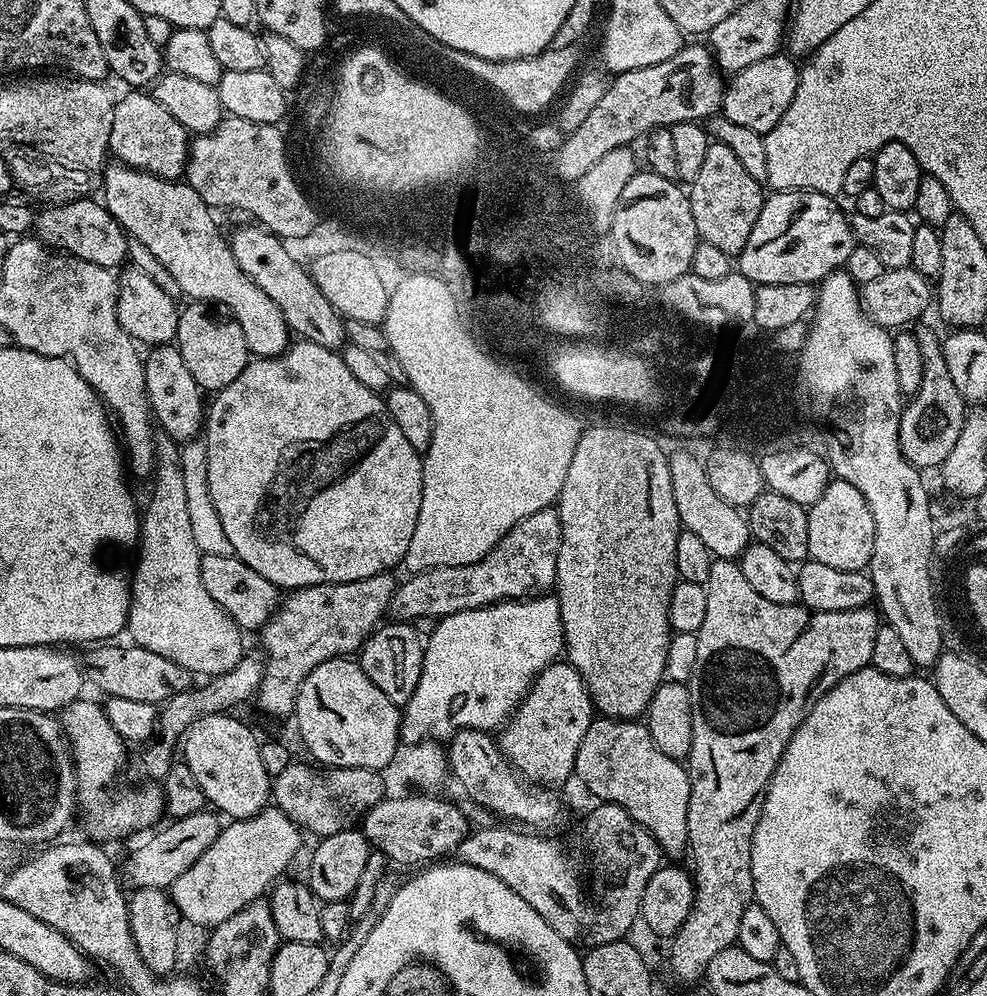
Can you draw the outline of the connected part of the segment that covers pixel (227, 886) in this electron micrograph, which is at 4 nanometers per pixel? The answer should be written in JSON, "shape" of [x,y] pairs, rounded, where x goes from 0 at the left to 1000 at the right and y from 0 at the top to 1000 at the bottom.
{"shape":[[[280,809],[248,823],[235,823],[213,845],[213,853],[174,887],[172,899],[183,921],[206,934],[221,931],[245,910],[264,903],[289,879],[292,866],[304,855],[305,832]]]}

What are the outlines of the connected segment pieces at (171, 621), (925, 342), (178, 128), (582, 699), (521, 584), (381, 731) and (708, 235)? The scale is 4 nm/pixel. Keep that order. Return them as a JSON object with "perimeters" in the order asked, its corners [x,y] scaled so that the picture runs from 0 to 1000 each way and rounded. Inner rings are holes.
{"perimeters":[[[[159,433],[158,468],[153,479],[154,495],[150,498],[150,507],[145,507],[142,519],[142,559],[138,562],[138,575],[132,578],[132,601],[130,604],[129,638],[134,638],[133,646],[147,650],[165,661],[172,662],[180,669],[186,670],[194,677],[204,681],[214,681],[229,677],[249,657],[244,631],[236,624],[233,616],[213,600],[209,588],[205,588],[203,575],[204,554],[201,544],[197,544],[197,536],[193,529],[193,516],[188,508],[188,483],[184,480],[183,447],[172,440],[172,436]]],[[[934,327],[926,336],[933,348],[934,385],[927,398],[913,411],[911,448],[919,462],[928,470],[946,472],[955,466],[958,457],[963,456],[971,442],[979,421],[979,404],[964,383],[951,335],[949,337],[944,330]]],[[[130,90],[127,96],[117,101],[112,123],[109,152],[123,165],[162,177],[165,181],[182,181],[190,168],[193,134],[187,131],[180,118],[174,117],[160,102],[146,90]]],[[[574,665],[553,669],[537,694],[505,735],[507,756],[532,784],[543,789],[563,789],[581,782],[586,749],[602,722],[600,702],[586,673]]],[[[562,509],[550,510],[544,512],[543,515],[537,516],[537,520],[529,520],[529,524],[525,524],[519,529],[507,543],[498,549],[497,552],[491,556],[487,562],[472,568],[444,568],[437,570],[431,574],[422,574],[414,577],[414,582],[406,581],[401,587],[401,595],[395,600],[393,605],[392,617],[401,624],[422,624],[421,622],[434,622],[441,624],[447,618],[455,618],[456,616],[464,616],[468,612],[480,612],[487,610],[489,606],[504,606],[506,602],[533,602],[536,598],[549,598],[552,597],[562,587],[563,573],[565,572],[565,552],[569,548],[569,524],[567,523],[567,515]]],[[[341,661],[326,665],[326,669],[318,669],[314,677],[310,677],[310,685],[302,693],[298,724],[304,734],[304,743],[312,750],[319,766],[324,769],[338,771],[376,771],[386,773],[400,761],[402,752],[406,750],[405,720],[406,712],[371,677],[365,672],[364,666],[357,661]]],[[[721,143],[715,151],[712,166],[707,170],[707,179],[699,183],[696,195],[699,215],[703,215],[706,238],[712,244],[732,251],[732,255],[743,259],[749,258],[774,206],[776,193],[771,182],[756,175],[752,163],[748,163],[748,155],[744,155],[740,147]]]]}

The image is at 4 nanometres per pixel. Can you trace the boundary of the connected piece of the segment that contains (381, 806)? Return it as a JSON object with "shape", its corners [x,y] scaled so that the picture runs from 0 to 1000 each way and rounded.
{"shape":[[[412,797],[407,800],[395,800],[385,803],[378,811],[370,814],[367,819],[367,834],[373,842],[374,848],[380,854],[389,855],[394,864],[401,867],[426,867],[431,865],[442,865],[453,857],[461,856],[464,845],[472,841],[476,834],[476,823],[470,820],[468,812],[452,803],[445,803],[442,797]]]}

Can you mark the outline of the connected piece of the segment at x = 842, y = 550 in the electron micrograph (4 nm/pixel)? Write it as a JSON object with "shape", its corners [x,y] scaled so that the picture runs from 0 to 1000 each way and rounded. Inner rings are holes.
{"shape":[[[850,480],[844,481],[837,488],[833,500],[825,504],[819,511],[820,552],[822,561],[837,564],[837,568],[845,568],[849,572],[874,574],[878,571],[881,560],[886,556],[886,516],[881,516],[881,508],[861,484]]]}

